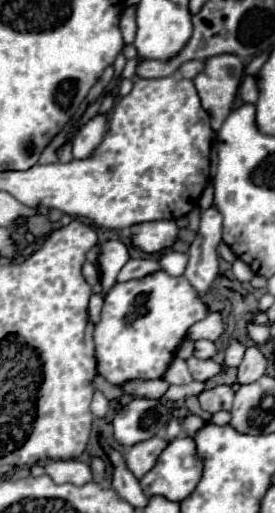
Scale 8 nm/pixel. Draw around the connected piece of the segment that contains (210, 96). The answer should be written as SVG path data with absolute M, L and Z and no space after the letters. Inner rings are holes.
M218 54L204 60L204 70L194 78L202 106L210 114L212 128L216 132L230 114L242 76L244 64L240 58L234 54Z

